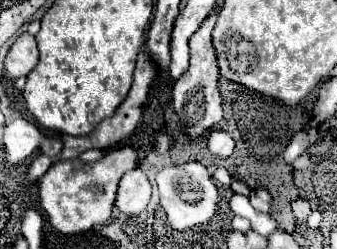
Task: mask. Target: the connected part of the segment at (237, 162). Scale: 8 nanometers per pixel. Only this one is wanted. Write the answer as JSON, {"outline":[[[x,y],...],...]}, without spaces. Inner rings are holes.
{"outline":[[[222,79],[222,109],[224,109],[224,119],[218,123],[218,129],[226,131],[234,141],[234,153],[226,159],[216,159],[212,157],[212,153],[204,147],[202,141],[188,143],[188,147],[184,145],[180,149],[180,155],[184,155],[184,159],[188,161],[200,161],[206,167],[210,165],[222,165],[224,169],[228,169],[228,173],[236,179],[242,179],[242,183],[250,185],[252,191],[254,189],[266,189],[272,195],[272,207],[278,213],[272,213],[272,217],[278,221],[278,227],[286,233],[294,231],[294,213],[290,209],[290,203],[298,197],[298,189],[294,187],[292,181],[292,169],[284,163],[282,153],[286,149],[286,145],[290,143],[292,135],[300,129],[304,129],[308,125],[308,121],[312,119],[312,111],[310,111],[310,103],[300,103],[296,107],[288,107],[282,101],[270,99],[266,95],[254,93],[234,81]]]}

